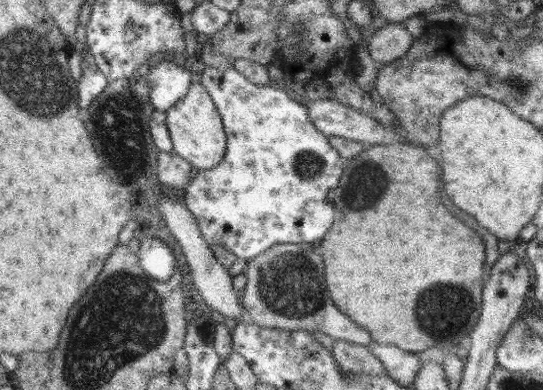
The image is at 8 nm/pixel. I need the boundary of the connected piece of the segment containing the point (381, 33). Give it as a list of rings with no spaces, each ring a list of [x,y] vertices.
[[[389,21],[383,28],[375,30],[368,42],[371,58],[384,65],[401,58],[412,47],[415,38],[400,21]]]

